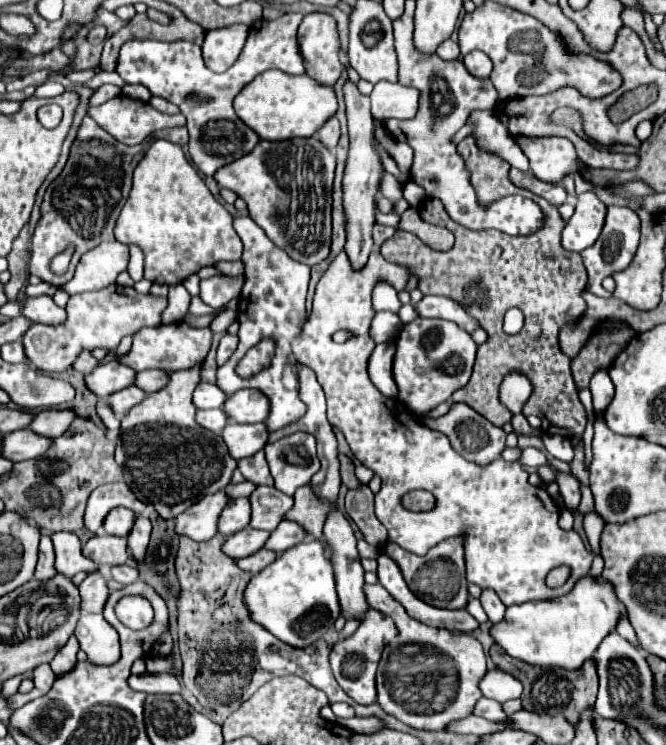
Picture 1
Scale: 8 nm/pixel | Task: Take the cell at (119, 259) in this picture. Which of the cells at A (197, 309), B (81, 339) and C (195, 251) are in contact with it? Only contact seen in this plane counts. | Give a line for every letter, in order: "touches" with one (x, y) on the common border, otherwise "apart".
A: apart
B: touches (92, 290)
C: touches (121, 242)

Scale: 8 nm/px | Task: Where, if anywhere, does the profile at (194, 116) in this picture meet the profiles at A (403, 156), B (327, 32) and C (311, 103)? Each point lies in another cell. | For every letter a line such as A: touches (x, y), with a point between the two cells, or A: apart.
A: apart
B: touches (298, 44)
C: touches (248, 83)

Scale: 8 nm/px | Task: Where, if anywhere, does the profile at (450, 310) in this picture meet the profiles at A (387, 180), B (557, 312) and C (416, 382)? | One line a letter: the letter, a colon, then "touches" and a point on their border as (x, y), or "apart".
A: apart
B: touches (457, 303)
C: touches (445, 319)

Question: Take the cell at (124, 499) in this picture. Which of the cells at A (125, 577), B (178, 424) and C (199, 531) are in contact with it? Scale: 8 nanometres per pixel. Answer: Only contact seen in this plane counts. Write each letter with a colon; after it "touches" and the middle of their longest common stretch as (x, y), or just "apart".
A: apart
B: touches (133, 491)
C: apart

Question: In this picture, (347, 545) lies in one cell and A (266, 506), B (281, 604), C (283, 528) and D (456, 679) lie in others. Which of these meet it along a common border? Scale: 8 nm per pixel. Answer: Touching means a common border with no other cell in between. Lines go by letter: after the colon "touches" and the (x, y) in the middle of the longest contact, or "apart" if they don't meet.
A: apart
B: touches (335, 586)
C: apart
D: touches (365, 596)

